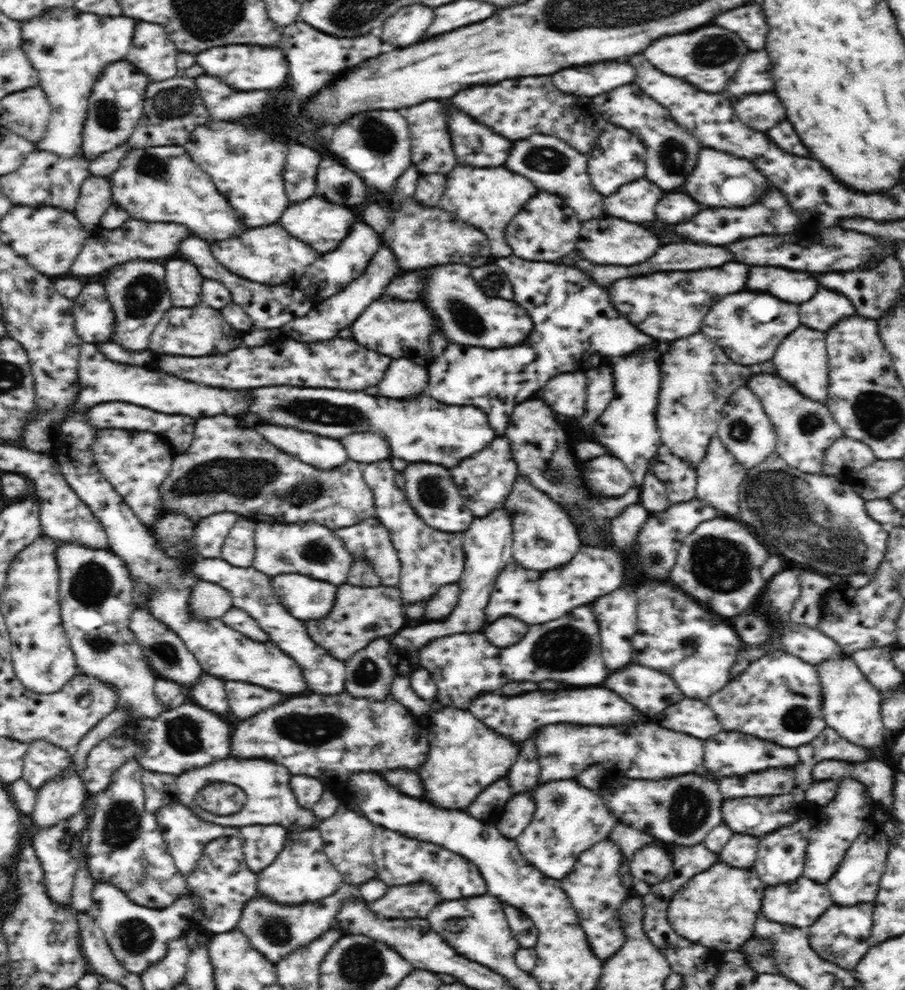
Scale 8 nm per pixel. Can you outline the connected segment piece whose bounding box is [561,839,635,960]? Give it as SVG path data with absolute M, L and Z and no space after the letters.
M607 839L582 852L574 868L561 880L562 888L572 902L592 952L602 960L618 952L626 940L617 911L624 900L630 900L635 894L632 888L624 886L621 881L619 868L622 862L623 855L619 846Z

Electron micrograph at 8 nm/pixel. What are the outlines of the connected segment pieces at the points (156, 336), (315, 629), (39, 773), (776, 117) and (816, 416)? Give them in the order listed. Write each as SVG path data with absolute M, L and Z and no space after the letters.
M205 306L170 307L170 311L158 322L150 335L149 350L164 352L170 356L214 356L230 352L242 346L242 332L226 323L220 309Z
M344 583L337 586L337 595L332 610L320 620L305 621L310 638L319 644L330 656L338 660L348 660L362 650L371 640L378 637L391 637L402 626L406 626L404 609L401 603L401 592L397 586L352 586Z
M42 738L28 743L21 778L37 792L70 766L70 753Z
M752 94L752 96L729 96L734 100L736 116L750 128L766 132L786 118L784 108L774 94Z
M776 372L754 374L747 386L762 403L764 411L774 426L778 440L775 451L792 468L806 474L822 472L822 458L826 449L843 436L842 429L834 421L828 405L802 396L790 383Z

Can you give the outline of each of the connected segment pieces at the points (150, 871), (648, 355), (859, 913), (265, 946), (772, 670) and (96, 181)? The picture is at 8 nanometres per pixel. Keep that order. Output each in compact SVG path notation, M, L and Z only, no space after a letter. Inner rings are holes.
M132 757L122 768L118 769L114 782L104 792L94 796L92 804L94 811L89 820L90 843L86 846L86 865L90 869L94 882L110 881L115 887L122 889L131 902L146 908L168 908L170 904L174 904L174 900L180 898L180 895L186 895L189 888L185 874L184 876L180 874L162 834L157 831L158 823L155 813L146 811L141 782L145 771L136 762L136 758Z
M638 350L626 358L618 358L614 364L614 392L615 397L608 404L608 408L599 416L596 425L593 427L589 438L596 440L598 443L607 448L610 455L622 460L632 473L634 484L640 487L644 482L646 470L649 462L659 452L662 445L661 436L656 425L656 411L658 406L658 395L660 392L660 369L661 354L659 350Z
M863 903L852 907L833 905L826 912L823 912L814 924L805 929L805 933L809 936L809 945L814 948L820 958L833 962L844 970L854 972L856 964L864 958L864 954L873 945L870 942L873 912L874 904L872 903Z
M342 883L331 895L314 903L295 906L278 905L278 903L266 901L264 896L255 896L243 909L237 929L247 936L250 944L258 952L261 952L270 962L277 963L287 954L320 938L324 932L336 928L338 926L336 916L347 901L361 900L359 887L348 883Z
M783 649L768 652L751 662L742 674L729 680L726 688L710 696L708 704L716 712L724 730L758 736L788 748L812 742L827 727L816 667Z
M90 176L82 185L74 213L86 230L99 229L100 217L113 204L109 176Z

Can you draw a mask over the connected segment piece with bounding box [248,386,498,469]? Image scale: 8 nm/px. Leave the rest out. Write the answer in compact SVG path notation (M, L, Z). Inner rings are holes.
M254 388L250 390L252 404L250 414L258 414L262 420L288 426L300 431L314 433L326 438L341 439L354 432L380 432L390 443L392 458L402 458L409 463L426 462L440 464L447 469L456 466L461 460L480 452L498 436L488 423L488 416L481 408L470 405L450 406L434 400L431 396L419 396L414 400L391 399L381 395L367 395L364 391L348 391L333 388Z

